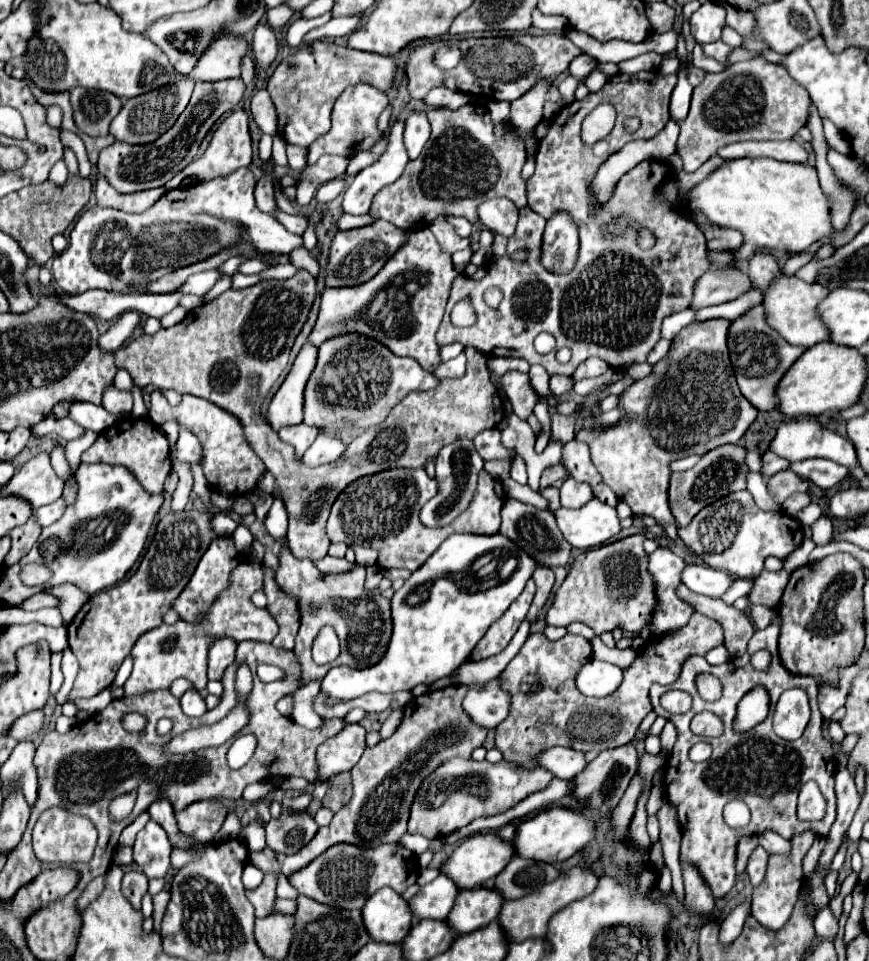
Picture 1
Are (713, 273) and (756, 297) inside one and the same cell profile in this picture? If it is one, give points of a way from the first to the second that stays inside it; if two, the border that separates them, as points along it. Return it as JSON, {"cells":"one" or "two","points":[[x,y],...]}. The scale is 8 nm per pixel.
{"cells":"two","points":[[697,311],[708,306],[735,300],[738,296],[752,289]]}

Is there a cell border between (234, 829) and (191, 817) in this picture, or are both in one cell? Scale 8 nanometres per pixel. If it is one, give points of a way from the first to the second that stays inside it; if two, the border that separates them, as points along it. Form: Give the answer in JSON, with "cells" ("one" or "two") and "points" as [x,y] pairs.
{"cells":"two","points":[[213,841],[222,827],[226,816],[232,810]]}

